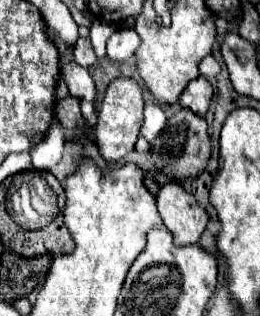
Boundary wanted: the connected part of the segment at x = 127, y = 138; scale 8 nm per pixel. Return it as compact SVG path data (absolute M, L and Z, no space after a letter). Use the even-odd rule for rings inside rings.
M115 78L107 86L99 116L97 116L97 126L95 126L95 140L99 146L99 154L105 160L117 162L133 150L133 146L139 138L141 124L143 124L143 106L145 106L143 90L133 78Z

